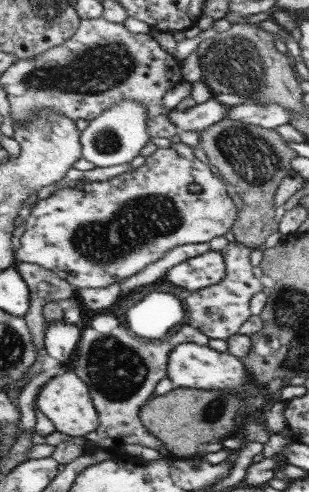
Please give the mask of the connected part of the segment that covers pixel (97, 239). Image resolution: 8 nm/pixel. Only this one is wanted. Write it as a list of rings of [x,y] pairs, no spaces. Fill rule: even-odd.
[[[178,142],[171,144],[167,148],[157,148],[153,154],[150,154],[146,158],[146,162],[140,167],[114,176],[110,180],[87,183],[86,185],[78,185],[74,188],[59,189],[49,198],[37,202],[32,209],[31,214],[26,220],[25,232],[20,237],[20,243],[16,249],[17,260],[19,262],[36,263],[50,271],[55,271],[64,275],[68,283],[76,286],[76,291],[82,288],[98,289],[99,287],[114,285],[114,283],[118,283],[121,279],[123,281],[144,271],[146,266],[160,261],[160,259],[175,247],[188,245],[189,243],[208,243],[215,237],[222,237],[222,235],[226,235],[226,233],[234,227],[238,209],[236,208],[236,203],[232,201],[232,197],[228,195],[226,180],[224,178],[219,179],[214,175],[214,173],[212,173],[212,168],[210,164],[202,163],[202,161],[194,155],[192,146],[189,147],[182,142]],[[192,183],[200,185],[201,190],[196,193],[190,191],[190,185],[192,185]]]

